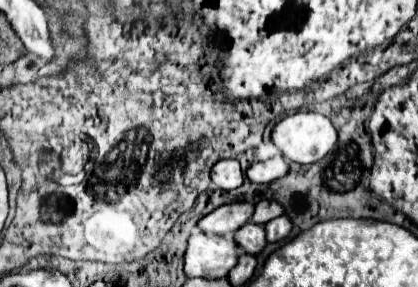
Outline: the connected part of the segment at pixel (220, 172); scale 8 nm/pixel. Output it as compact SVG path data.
M223 158L211 168L211 182L221 190L233 190L243 184L243 172L235 158Z

